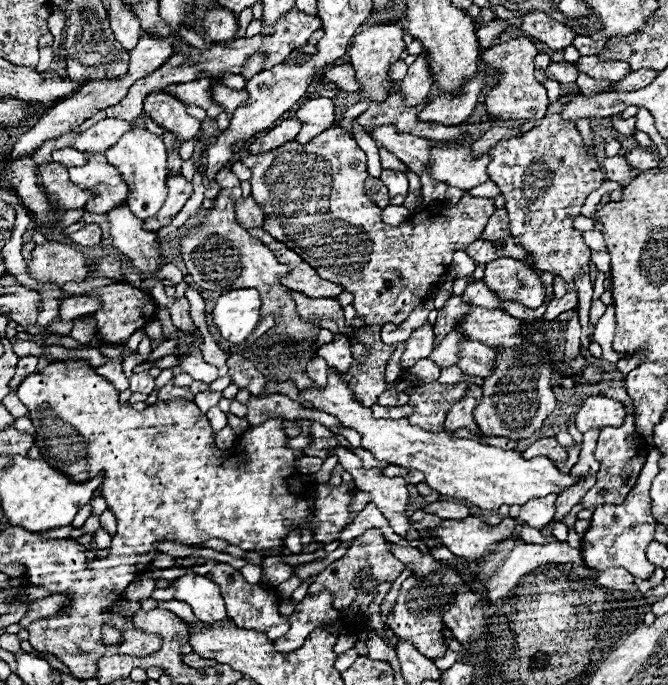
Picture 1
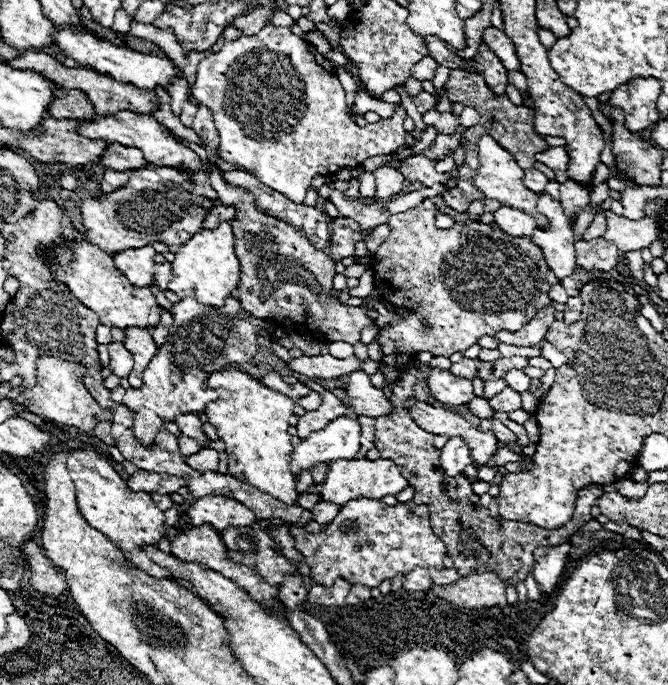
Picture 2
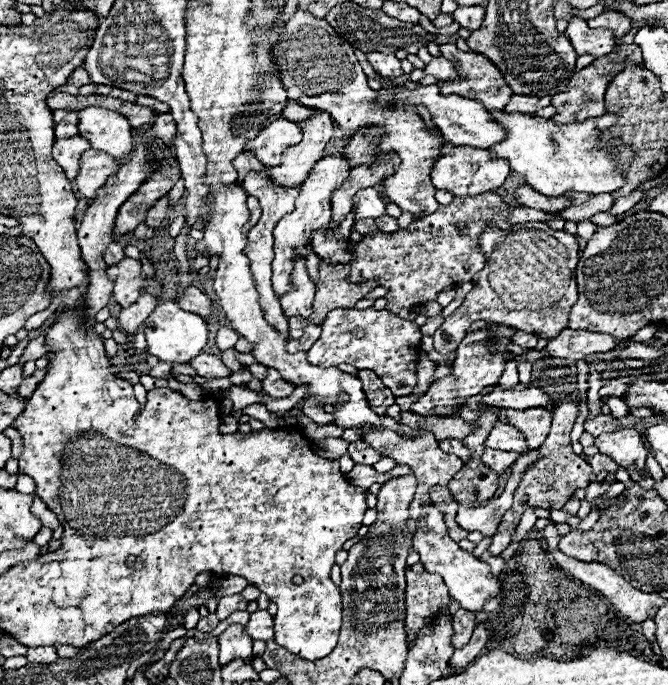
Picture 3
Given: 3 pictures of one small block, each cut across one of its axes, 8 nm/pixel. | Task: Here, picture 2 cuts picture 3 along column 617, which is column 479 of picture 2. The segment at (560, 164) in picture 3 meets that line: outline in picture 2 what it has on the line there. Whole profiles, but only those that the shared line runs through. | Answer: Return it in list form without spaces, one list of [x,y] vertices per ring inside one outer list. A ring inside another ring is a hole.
[[[484,134],[480,138],[480,144],[478,144],[478,160],[480,160],[480,168],[474,176],[474,186],[486,196],[486,198],[494,198],[498,200],[500,204],[504,206],[512,206],[516,210],[522,210],[530,216],[538,216],[538,210],[536,210],[536,202],[538,202],[538,194],[528,190],[524,184],[522,184],[522,178],[524,178],[524,170],[518,166],[518,162],[512,158],[512,154],[504,148],[500,148],[500,144]]]

